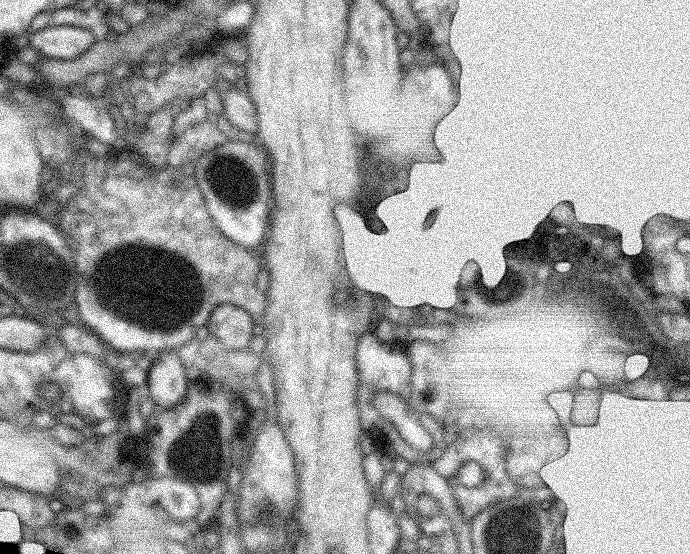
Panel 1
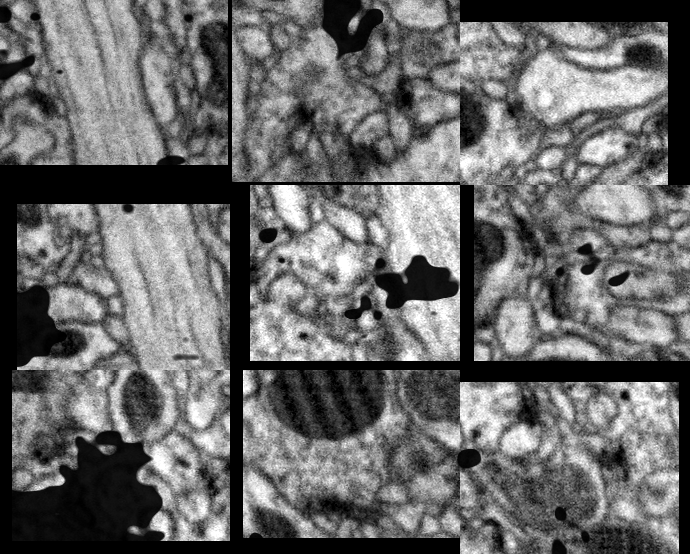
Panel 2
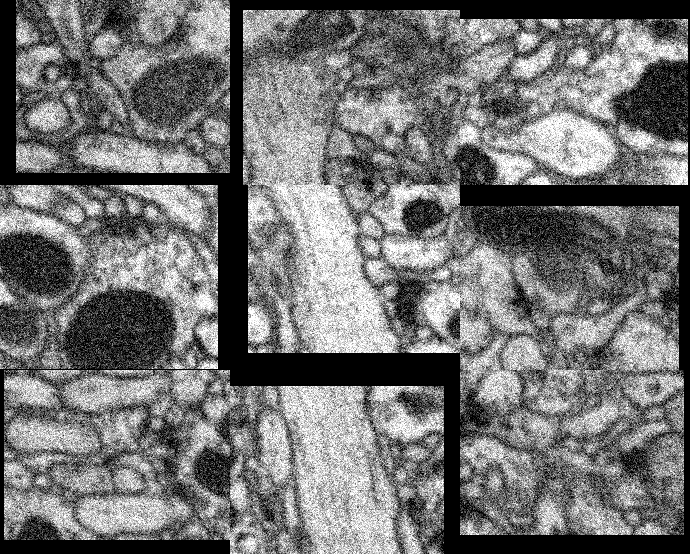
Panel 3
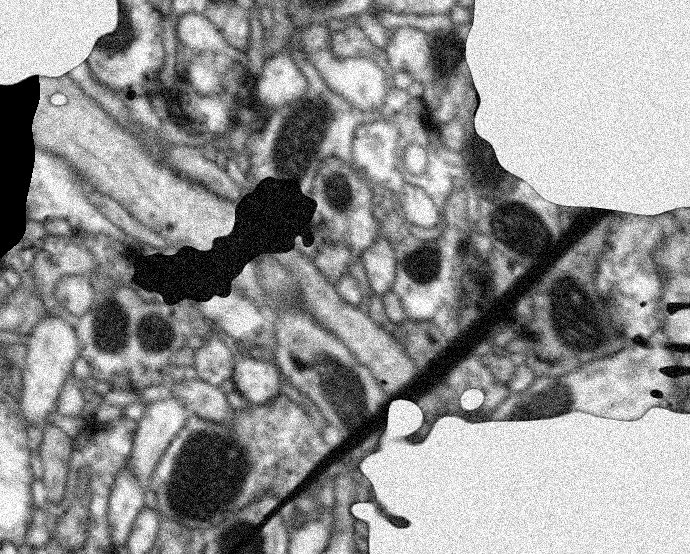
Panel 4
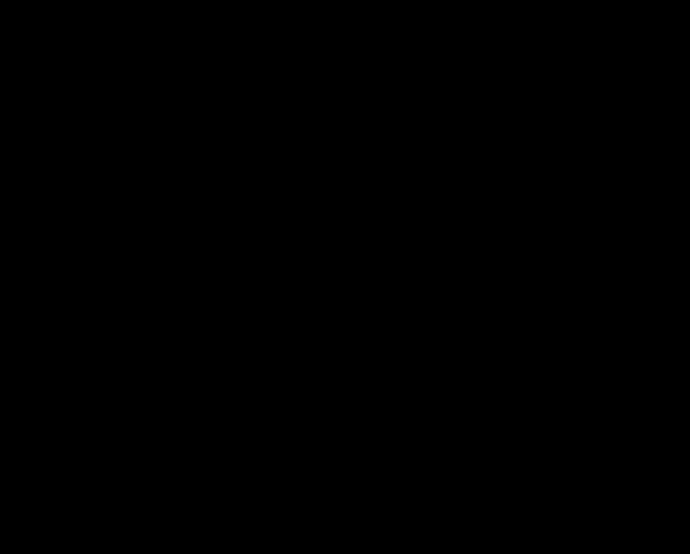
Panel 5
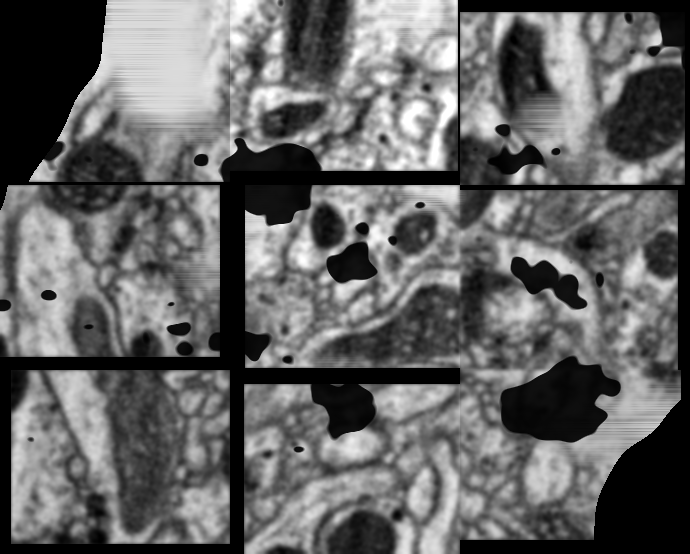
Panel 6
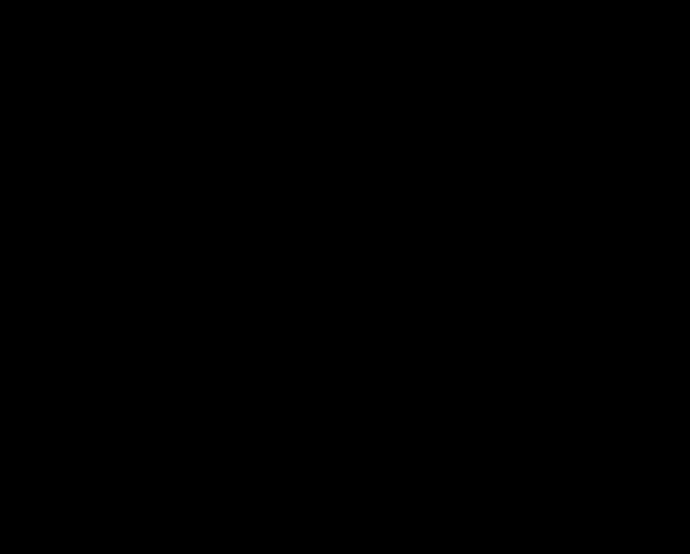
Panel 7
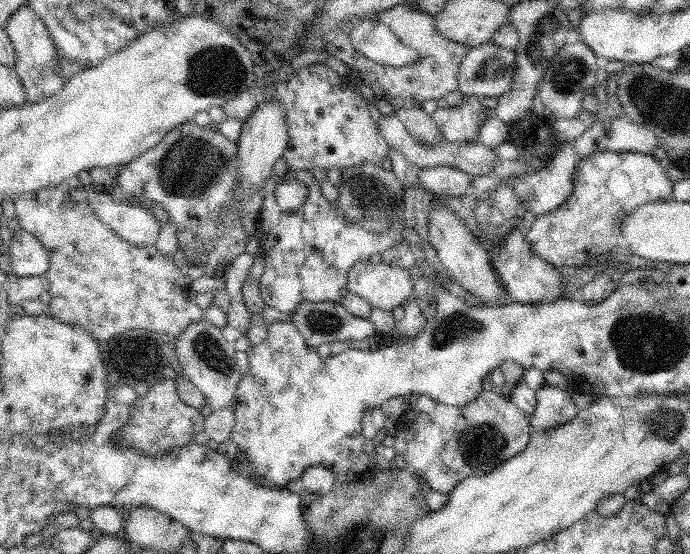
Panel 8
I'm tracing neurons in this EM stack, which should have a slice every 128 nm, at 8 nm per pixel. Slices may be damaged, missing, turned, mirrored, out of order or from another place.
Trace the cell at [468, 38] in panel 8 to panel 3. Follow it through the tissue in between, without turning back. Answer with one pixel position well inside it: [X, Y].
[108, 514]

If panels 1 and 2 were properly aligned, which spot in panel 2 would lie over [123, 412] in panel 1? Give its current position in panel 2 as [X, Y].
[549, 276]

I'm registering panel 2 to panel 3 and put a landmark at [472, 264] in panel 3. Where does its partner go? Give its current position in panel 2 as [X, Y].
[655, 507]

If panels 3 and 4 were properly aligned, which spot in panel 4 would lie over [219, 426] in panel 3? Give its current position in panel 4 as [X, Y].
[152, 342]

